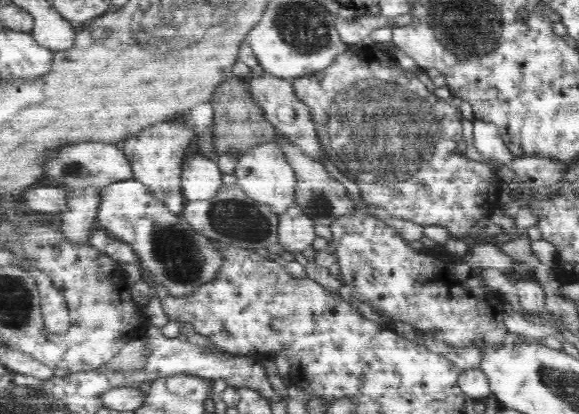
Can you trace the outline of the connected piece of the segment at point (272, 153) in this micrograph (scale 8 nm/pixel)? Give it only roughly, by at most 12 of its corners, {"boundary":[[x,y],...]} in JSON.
{"boundary":[[276,143],[239,157],[236,183],[279,216],[295,174]]}

